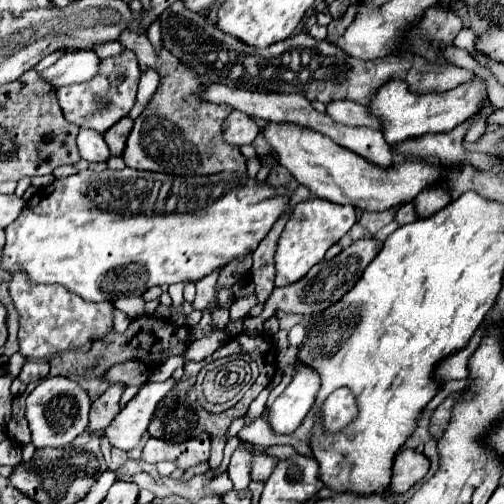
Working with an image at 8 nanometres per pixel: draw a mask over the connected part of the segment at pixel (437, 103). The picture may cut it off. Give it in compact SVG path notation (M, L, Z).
M475 78L469 88L455 88L453 92L427 93L409 92L409 84L405 80L389 80L385 86L377 88L373 98L365 104L373 116L381 120L381 132L389 146L401 144L411 138L419 138L425 134L449 132L455 126L465 122L473 112L477 112L477 96L485 92L485 84L481 78Z

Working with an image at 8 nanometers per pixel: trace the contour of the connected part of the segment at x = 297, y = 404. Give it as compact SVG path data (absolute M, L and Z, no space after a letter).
M309 368L295 372L285 392L269 406L269 428L275 434L293 434L309 414L319 388L317 374Z

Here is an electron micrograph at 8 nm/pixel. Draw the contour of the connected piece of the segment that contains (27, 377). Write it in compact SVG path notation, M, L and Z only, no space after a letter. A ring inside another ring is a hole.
M27 362L21 368L19 380L25 382L25 384L31 384L31 382L39 382L39 380L47 378L47 374L49 374L49 364L47 362Z

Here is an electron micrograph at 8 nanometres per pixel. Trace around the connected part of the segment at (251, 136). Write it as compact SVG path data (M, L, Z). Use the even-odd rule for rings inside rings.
M233 110L227 120L223 122L223 136L225 136L225 142L233 144L233 146L243 146L243 144L251 144L255 140L255 136L259 134L259 126L257 122L243 114L243 112L237 112Z

